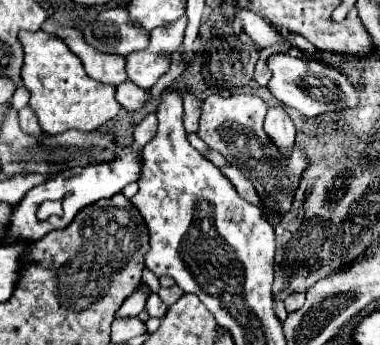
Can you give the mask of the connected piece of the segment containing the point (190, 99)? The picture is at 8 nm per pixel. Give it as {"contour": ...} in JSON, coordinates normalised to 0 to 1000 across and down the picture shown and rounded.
{"contour":[[[484,270],[484,368],[495,386],[516,386],[516,339],[526,339],[526,287],[516,287],[505,270]]]}

